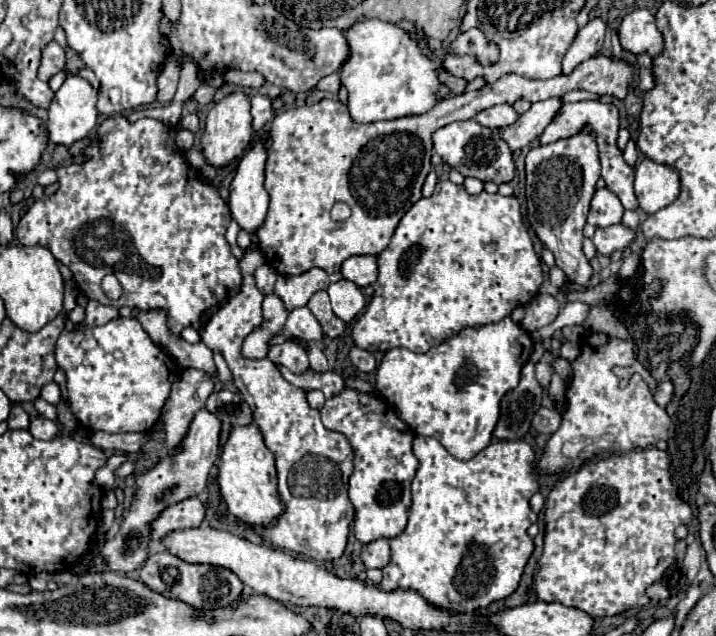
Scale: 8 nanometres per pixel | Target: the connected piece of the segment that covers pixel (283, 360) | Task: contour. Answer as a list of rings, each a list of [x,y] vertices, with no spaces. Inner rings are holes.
[[[286,340],[282,344],[274,344],[270,346],[270,352],[268,352],[268,358],[274,362],[274,364],[282,364],[286,366],[290,372],[294,374],[302,374],[306,372],[310,366],[308,366],[308,354],[306,350],[292,342],[292,340]]]

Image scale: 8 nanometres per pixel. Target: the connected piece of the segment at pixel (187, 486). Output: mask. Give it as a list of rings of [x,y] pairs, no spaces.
[[[202,408],[188,430],[188,436],[182,440],[182,446],[174,452],[174,456],[168,456],[158,466],[148,470],[146,474],[136,478],[138,492],[132,508],[124,514],[124,520],[120,524],[118,534],[108,540],[102,548],[102,554],[108,558],[110,570],[122,570],[130,572],[140,568],[144,560],[148,558],[148,542],[150,542],[150,522],[168,506],[176,504],[188,496],[196,496],[204,490],[208,472],[214,466],[220,452],[220,420]]]

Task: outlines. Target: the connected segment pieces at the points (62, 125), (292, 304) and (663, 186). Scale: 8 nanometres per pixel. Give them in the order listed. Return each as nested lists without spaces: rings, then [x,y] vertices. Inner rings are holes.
[[[68,76],[48,108],[48,132],[50,132],[48,136],[52,136],[54,144],[70,148],[74,142],[86,138],[88,132],[92,132],[92,128],[96,126],[96,120],[98,120],[96,90],[84,78]]]
[[[312,268],[298,276],[278,276],[274,294],[284,300],[288,310],[292,310],[298,306],[306,306],[308,300],[318,290],[326,290],[328,284],[330,284],[328,274],[322,268]]]
[[[644,158],[636,166],[634,190],[640,200],[640,208],[646,214],[654,214],[680,196],[680,174],[668,164]],[[658,168],[662,168],[662,172]]]

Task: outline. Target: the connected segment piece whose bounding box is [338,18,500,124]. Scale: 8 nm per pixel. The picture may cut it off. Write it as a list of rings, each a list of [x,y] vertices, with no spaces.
[[[376,18],[356,22],[344,30],[344,38],[350,48],[348,60],[340,66],[341,83],[348,91],[348,109],[356,122],[368,124],[376,120],[396,120],[402,116],[424,114],[438,102],[438,90],[442,82],[438,80],[438,70],[448,54],[454,56],[474,56],[482,66],[498,62],[498,46],[488,42],[482,30],[470,28],[456,34],[448,46],[436,46],[432,54],[422,54],[418,40],[392,22],[382,22]]]

